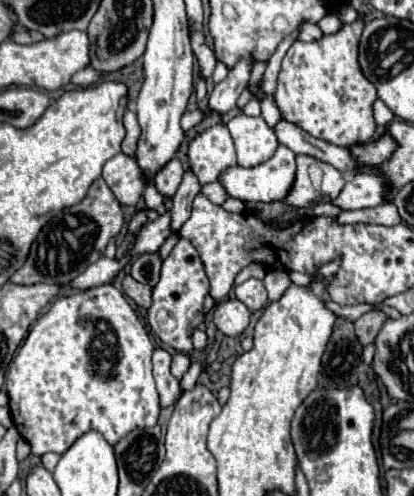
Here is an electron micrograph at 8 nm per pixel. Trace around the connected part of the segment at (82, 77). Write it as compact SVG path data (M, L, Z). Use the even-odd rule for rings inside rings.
M86 67L86 69L78 71L78 73L74 73L74 75L72 75L72 79L70 79L70 83L74 83L74 85L80 85L80 87L86 87L86 85L92 85L92 83L96 83L100 77L102 77L102 73L94 71L92 67Z

